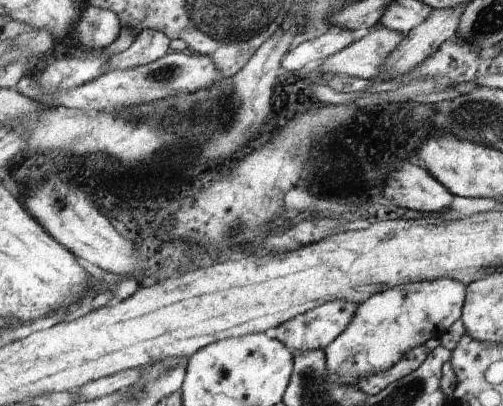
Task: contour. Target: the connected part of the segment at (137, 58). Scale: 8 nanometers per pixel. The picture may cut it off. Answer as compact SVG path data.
M144 29L136 35L133 45L121 53L110 56L107 65L109 70L131 69L161 59L171 50L171 38L165 33Z

